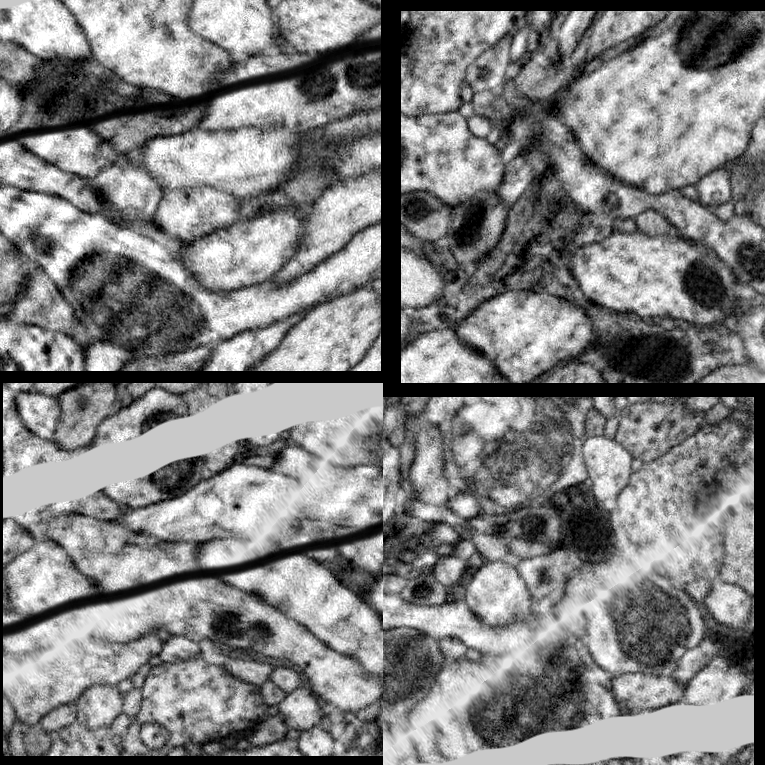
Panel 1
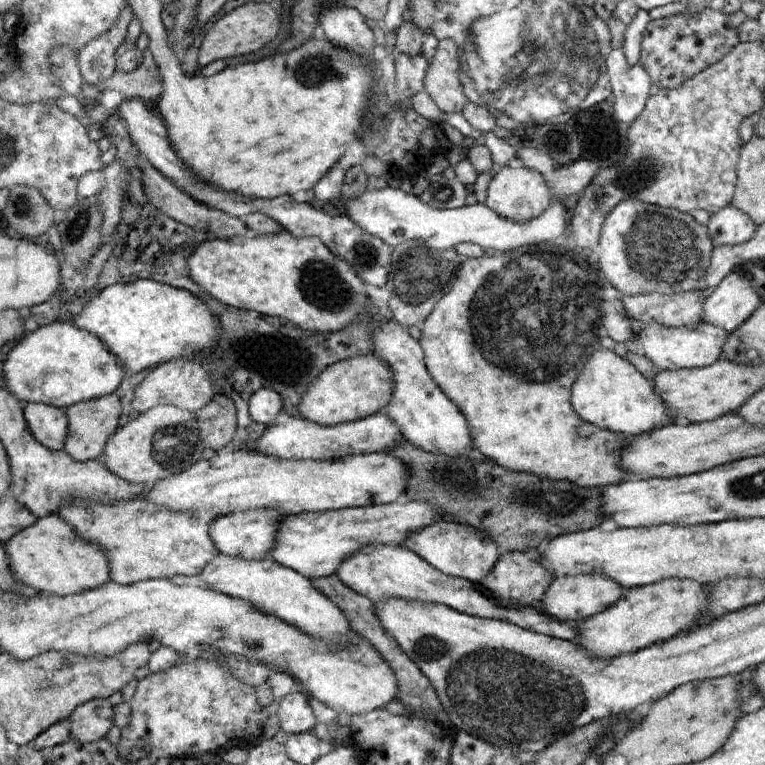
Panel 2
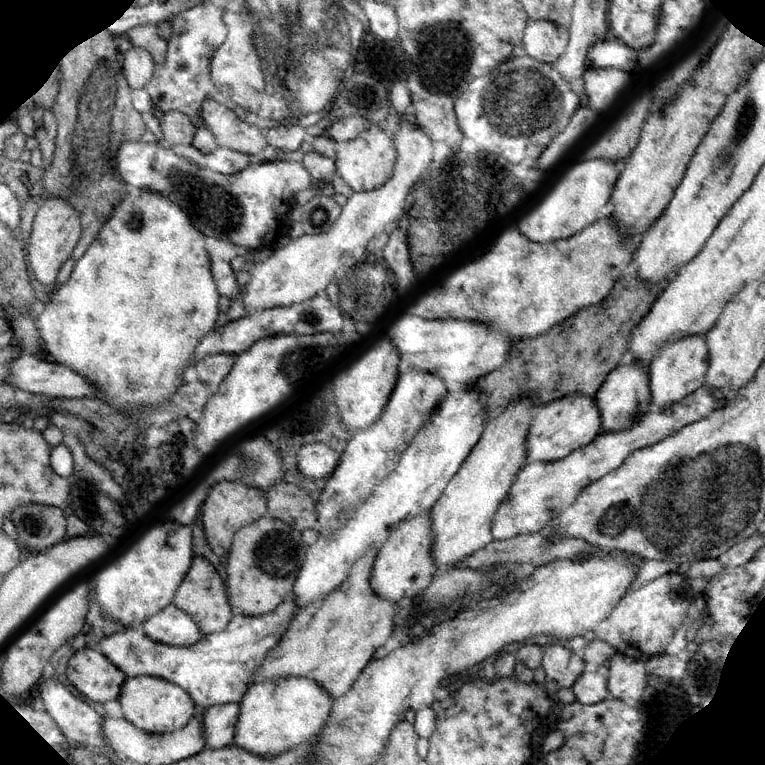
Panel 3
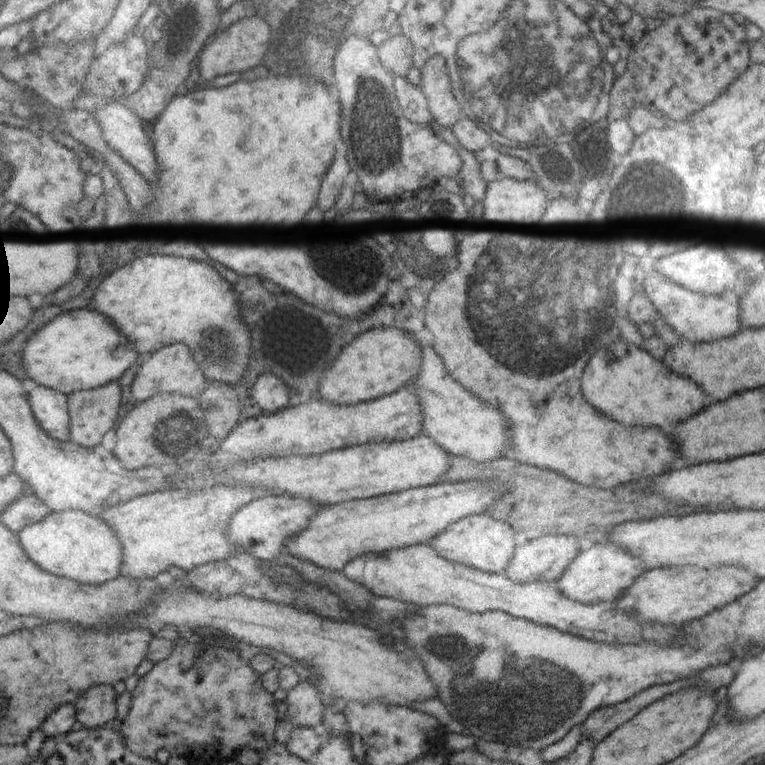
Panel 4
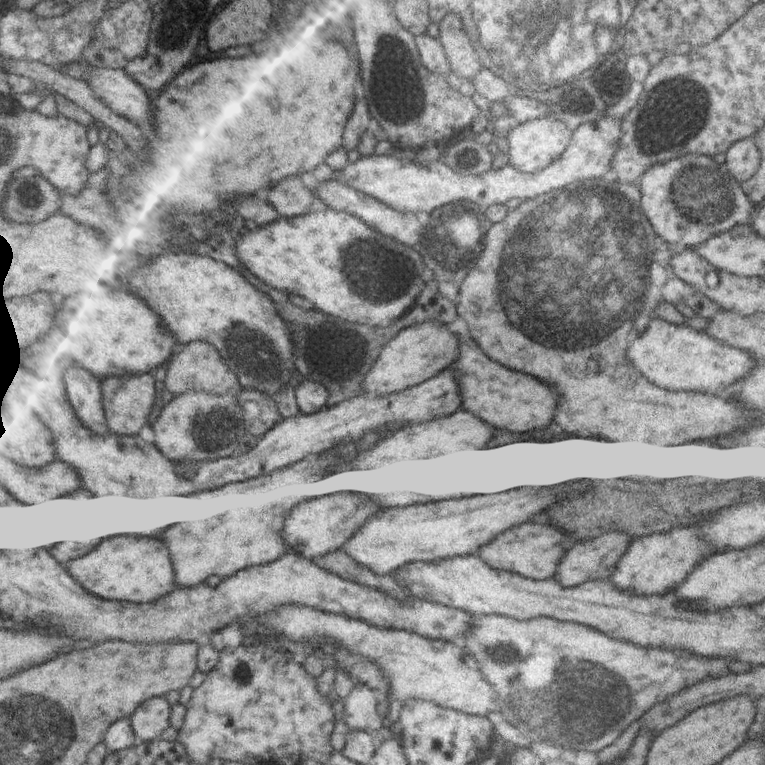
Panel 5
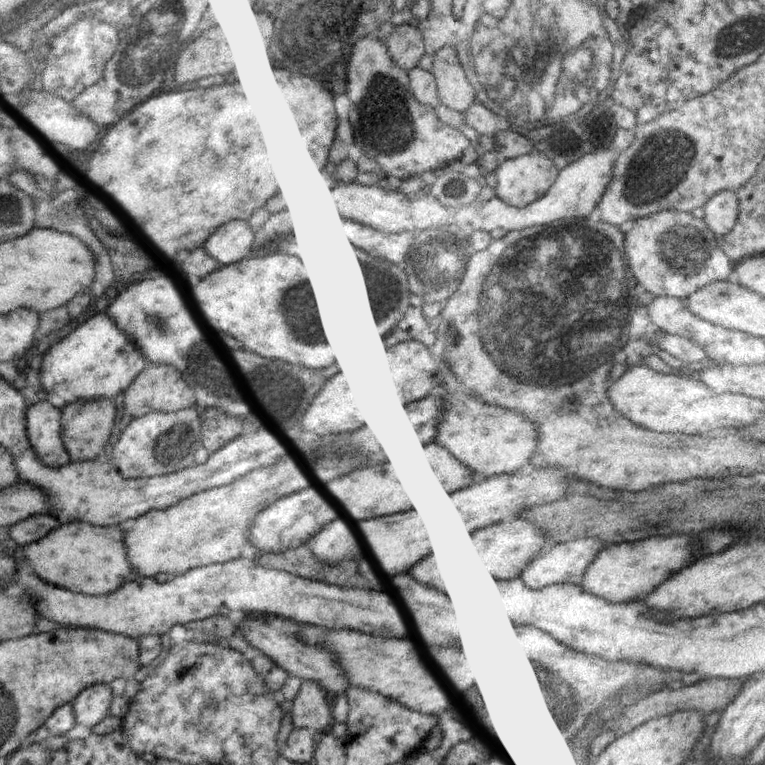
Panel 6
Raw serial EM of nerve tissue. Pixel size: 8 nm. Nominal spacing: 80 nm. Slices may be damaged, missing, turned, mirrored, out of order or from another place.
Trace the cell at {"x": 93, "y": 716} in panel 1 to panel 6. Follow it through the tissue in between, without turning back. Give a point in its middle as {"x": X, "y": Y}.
{"x": 94, "y": 705}

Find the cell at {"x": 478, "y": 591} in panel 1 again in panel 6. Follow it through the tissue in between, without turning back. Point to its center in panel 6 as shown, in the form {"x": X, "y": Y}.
{"x": 523, "y": 180}

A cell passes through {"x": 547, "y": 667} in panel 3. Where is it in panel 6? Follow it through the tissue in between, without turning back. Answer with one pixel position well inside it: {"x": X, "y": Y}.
{"x": 311, "y": 709}

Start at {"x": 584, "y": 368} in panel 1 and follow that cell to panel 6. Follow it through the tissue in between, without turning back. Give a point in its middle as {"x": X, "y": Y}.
{"x": 161, "y": 389}

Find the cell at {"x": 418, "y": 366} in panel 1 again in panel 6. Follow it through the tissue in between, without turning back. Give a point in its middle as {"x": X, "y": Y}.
{"x": 97, "y": 360}

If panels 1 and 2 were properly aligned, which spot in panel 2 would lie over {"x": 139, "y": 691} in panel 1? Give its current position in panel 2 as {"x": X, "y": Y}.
{"x": 130, "y": 706}

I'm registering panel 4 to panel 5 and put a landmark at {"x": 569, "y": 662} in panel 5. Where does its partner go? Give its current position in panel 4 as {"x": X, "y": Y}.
{"x": 519, "y": 658}

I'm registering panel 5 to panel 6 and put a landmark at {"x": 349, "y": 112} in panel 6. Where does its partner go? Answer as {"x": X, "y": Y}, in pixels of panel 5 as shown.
{"x": 363, "y": 81}

